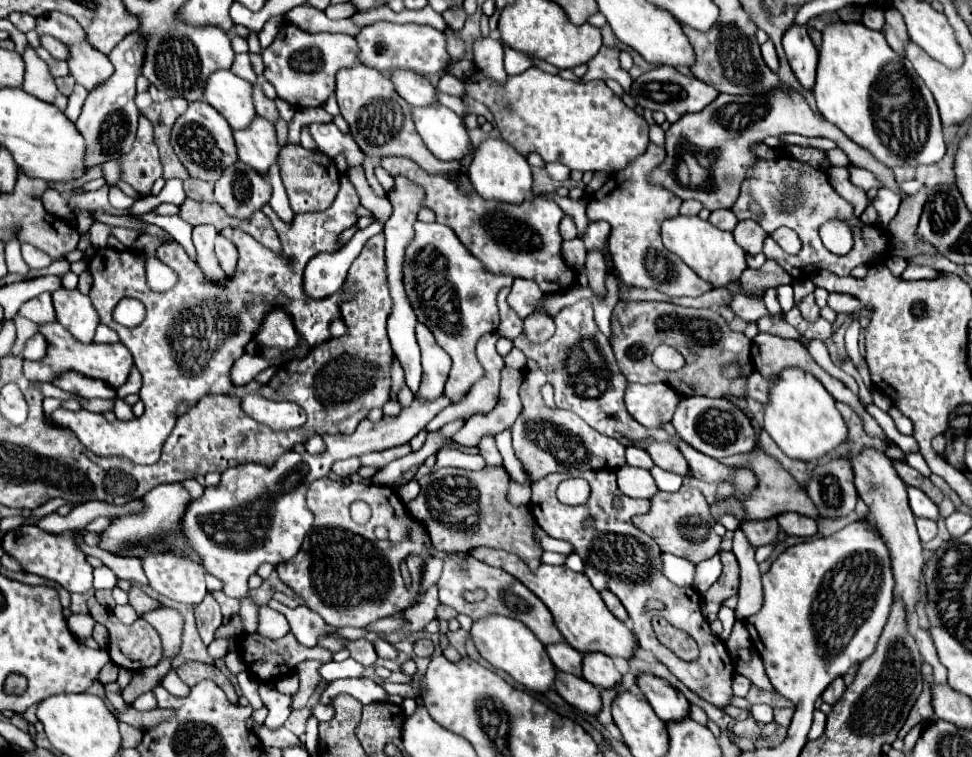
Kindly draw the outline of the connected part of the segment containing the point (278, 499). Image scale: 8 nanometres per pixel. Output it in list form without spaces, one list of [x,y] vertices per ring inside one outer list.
[[[438,396],[436,400],[414,398],[414,402],[408,408],[402,408],[398,416],[388,416],[378,422],[364,418],[354,434],[324,434],[322,440],[326,450],[318,456],[290,450],[278,456],[274,466],[248,462],[228,468],[218,486],[206,488],[200,500],[190,502],[184,516],[184,534],[204,560],[204,568],[224,582],[224,594],[240,600],[244,632],[252,634],[258,626],[258,606],[248,598],[248,578],[264,562],[276,566],[294,558],[312,526],[312,512],[304,502],[310,482],[324,478],[336,460],[408,444],[434,418],[436,412],[450,404],[450,398],[446,396]]]

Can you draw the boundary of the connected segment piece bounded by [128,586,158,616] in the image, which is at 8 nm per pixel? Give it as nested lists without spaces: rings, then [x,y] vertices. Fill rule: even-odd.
[[[132,586],[132,588],[128,590],[128,602],[130,602],[132,608],[138,612],[138,616],[142,616],[142,614],[146,614],[148,610],[152,610],[152,608],[158,606],[158,602],[156,602],[154,598],[150,598],[148,594],[144,594],[144,592],[140,590],[140,586]]]

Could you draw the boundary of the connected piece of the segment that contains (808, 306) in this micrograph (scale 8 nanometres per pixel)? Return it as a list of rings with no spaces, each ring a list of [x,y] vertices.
[[[808,294],[808,296],[804,296],[800,302],[798,302],[798,308],[800,308],[800,312],[802,312],[802,316],[806,318],[806,320],[816,320],[818,316],[820,316],[820,308],[816,306],[816,302],[814,302],[814,294]]]

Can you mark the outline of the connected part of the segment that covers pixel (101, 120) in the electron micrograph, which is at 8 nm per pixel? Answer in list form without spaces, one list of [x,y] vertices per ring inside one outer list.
[[[138,32],[124,38],[110,54],[108,60],[114,66],[114,74],[110,82],[102,84],[100,88],[92,90],[86,98],[86,104],[82,108],[80,118],[76,120],[78,132],[86,140],[86,154],[84,154],[84,166],[92,168],[96,164],[104,164],[108,160],[116,160],[132,150],[132,142],[136,138],[138,128],[138,108],[134,104],[136,96],[136,76],[140,72],[140,66],[144,62],[144,40]]]

